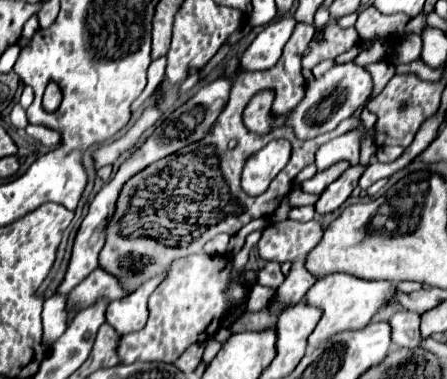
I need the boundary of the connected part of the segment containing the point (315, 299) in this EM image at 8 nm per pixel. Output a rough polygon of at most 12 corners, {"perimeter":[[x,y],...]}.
{"perimeter":[[347,273],[319,277],[305,295],[323,309],[309,335],[317,349],[365,327],[389,301],[389,281]]}

